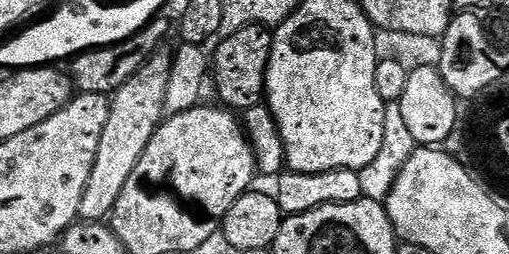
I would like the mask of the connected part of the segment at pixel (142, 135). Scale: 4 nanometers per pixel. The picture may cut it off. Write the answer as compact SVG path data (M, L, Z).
M164 52L154 54L121 89L111 94L110 119L106 119L102 143L98 143L98 155L80 204L80 217L85 221L103 222L111 214L122 187L126 187L126 179L130 179L130 171L138 167L138 159L146 151L146 143L150 143L154 131L165 120L164 100L174 57L171 52Z

